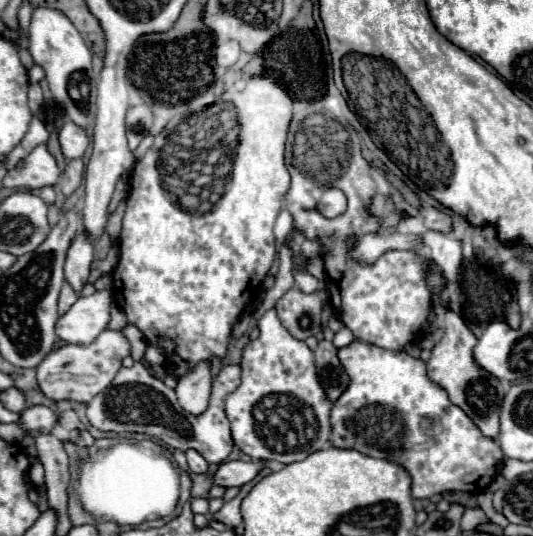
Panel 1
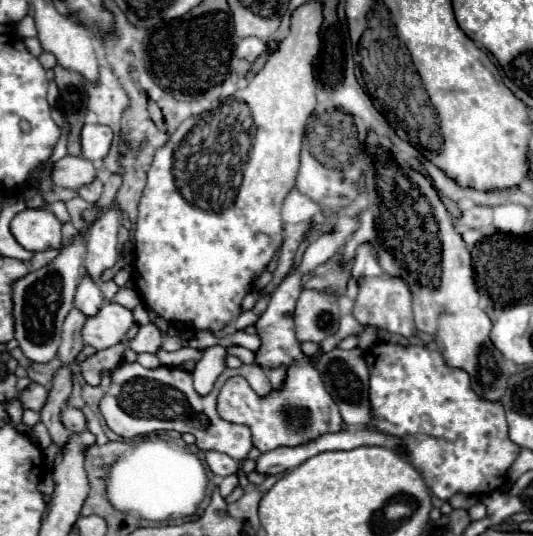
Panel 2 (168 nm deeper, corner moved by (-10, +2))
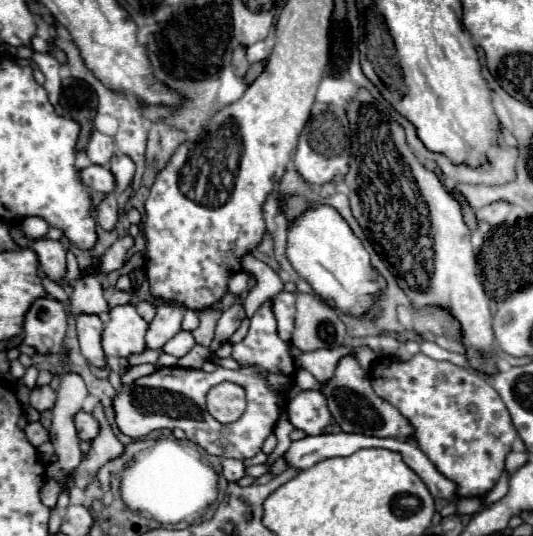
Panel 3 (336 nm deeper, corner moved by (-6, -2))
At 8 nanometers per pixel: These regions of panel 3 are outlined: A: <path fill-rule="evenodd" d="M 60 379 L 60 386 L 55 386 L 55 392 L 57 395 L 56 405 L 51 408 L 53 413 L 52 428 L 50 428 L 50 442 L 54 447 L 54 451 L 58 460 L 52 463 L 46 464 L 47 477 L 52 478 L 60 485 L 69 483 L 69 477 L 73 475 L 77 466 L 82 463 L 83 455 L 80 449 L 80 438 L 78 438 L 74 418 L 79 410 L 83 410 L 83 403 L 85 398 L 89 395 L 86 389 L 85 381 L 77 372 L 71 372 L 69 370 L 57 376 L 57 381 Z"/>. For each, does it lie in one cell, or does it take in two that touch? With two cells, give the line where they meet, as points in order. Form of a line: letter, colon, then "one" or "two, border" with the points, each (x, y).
A: one

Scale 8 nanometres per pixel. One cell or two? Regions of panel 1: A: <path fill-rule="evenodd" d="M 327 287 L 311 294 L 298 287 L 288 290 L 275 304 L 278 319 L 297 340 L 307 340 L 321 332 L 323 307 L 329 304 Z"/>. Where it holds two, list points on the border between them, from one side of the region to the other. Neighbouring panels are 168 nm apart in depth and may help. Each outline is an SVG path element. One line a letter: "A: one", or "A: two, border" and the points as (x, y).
A: one

